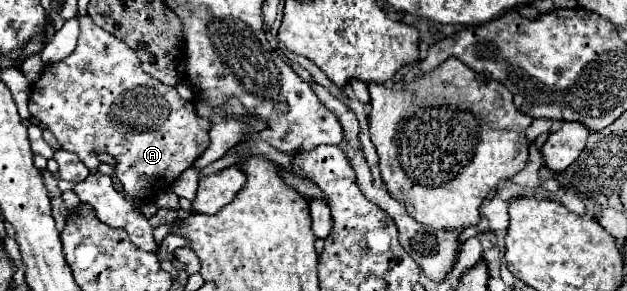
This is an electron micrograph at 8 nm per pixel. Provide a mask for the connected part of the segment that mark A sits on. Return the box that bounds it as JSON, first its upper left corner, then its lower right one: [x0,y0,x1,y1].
[28,16,208,200]

